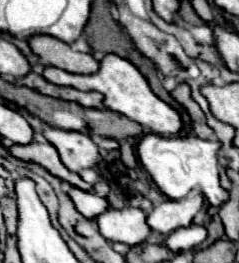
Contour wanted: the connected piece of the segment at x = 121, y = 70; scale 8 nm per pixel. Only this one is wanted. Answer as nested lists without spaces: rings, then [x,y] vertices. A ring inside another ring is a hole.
[[[107,54],[101,62],[101,68],[95,72],[95,74],[71,74],[71,72],[65,72],[61,68],[53,68],[53,66],[45,66],[43,70],[43,78],[51,84],[57,84],[57,86],[71,86],[75,90],[81,90],[81,92],[89,92],[89,90],[95,90],[95,92],[101,92],[103,94],[103,106],[107,110],[113,110],[113,112],[119,112],[135,122],[139,122],[141,126],[145,126],[147,130],[153,130],[155,134],[163,134],[163,136],[169,136],[169,134],[177,134],[181,130],[181,116],[177,114],[177,110],[173,110],[171,106],[167,106],[163,100],[159,100],[147,80],[141,76],[141,72],[125,58],[119,58],[115,54]]]

